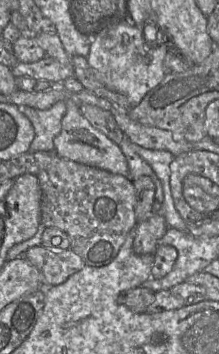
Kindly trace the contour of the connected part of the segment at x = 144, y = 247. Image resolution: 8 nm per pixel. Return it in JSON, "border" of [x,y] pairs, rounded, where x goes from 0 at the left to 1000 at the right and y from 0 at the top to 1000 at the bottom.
{"border":[[[703,599],[667,621],[626,630],[612,647],[607,709],[630,720],[703,718],[726,695],[726,678],[767,644],[731,599]]]}

